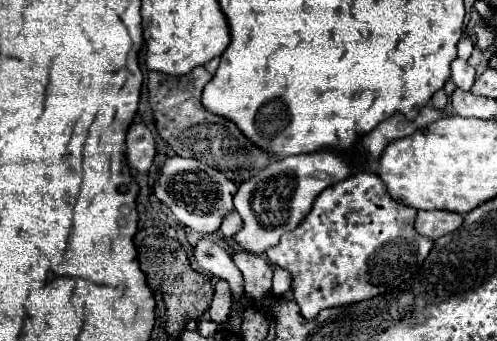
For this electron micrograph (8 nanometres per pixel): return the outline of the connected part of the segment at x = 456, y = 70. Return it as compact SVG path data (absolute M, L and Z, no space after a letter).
M456 58L456 60L452 62L452 76L450 76L450 78L452 78L452 82L456 84L456 88L468 92L468 90L472 88L474 80L476 80L476 72L474 72L474 68L472 68L466 60Z

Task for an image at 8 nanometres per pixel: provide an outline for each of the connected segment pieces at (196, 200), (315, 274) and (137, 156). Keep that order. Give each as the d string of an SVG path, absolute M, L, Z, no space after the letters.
M182 156L168 158L154 184L154 196L172 210L176 220L186 228L204 236L214 234L220 228L224 216L234 210L232 196L236 194L236 190L238 190L236 182L226 178L220 170L202 164L194 158L182 158Z
M360 170L346 180L322 190L300 226L296 226L296 230L292 232L286 232L280 238L278 246L266 250L266 256L292 274L294 300L298 302L304 318L314 320L320 310L328 306L346 306L396 288L420 268L434 242L428 242L428 238L420 238L420 234L412 230L412 218L416 218L416 210L412 206L390 198L384 182L374 172Z
M132 122L126 130L126 162L138 172L148 172L154 160L152 132L144 122Z

